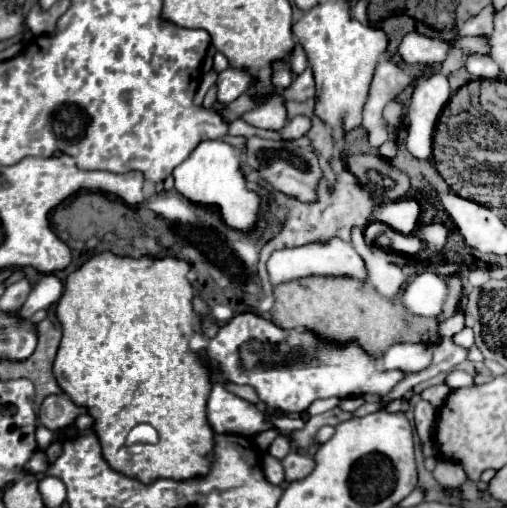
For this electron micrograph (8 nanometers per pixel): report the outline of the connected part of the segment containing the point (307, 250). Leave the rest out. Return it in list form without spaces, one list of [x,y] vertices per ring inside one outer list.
[[[330,238],[324,242],[308,242],[304,246],[276,250],[270,254],[266,262],[266,272],[270,276],[272,286],[298,280],[298,278],[306,278],[306,276],[352,276],[358,280],[366,278],[366,268],[364,268],[362,258],[352,248],[352,244],[342,238]]]

